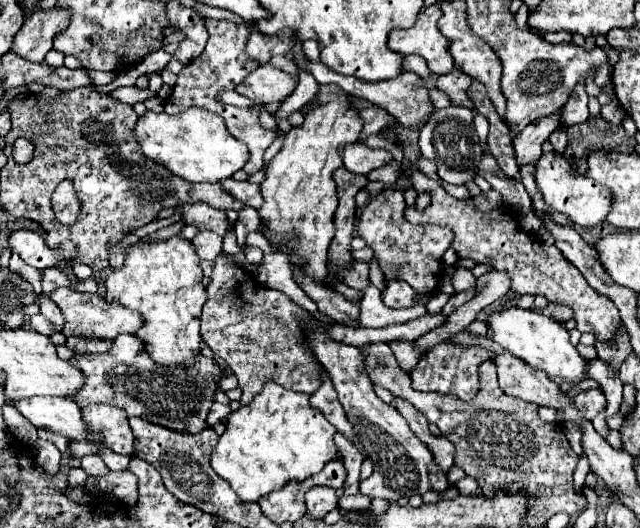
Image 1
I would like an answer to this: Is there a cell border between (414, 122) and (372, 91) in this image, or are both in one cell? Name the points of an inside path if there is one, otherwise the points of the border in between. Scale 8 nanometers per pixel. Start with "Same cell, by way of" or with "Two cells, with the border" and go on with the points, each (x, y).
Same cell, by way of (394, 103)

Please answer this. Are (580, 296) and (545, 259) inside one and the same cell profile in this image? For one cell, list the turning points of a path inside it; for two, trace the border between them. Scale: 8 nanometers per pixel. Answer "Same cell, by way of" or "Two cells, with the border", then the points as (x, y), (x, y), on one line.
Same cell, by way of (568, 276), (553, 269)

